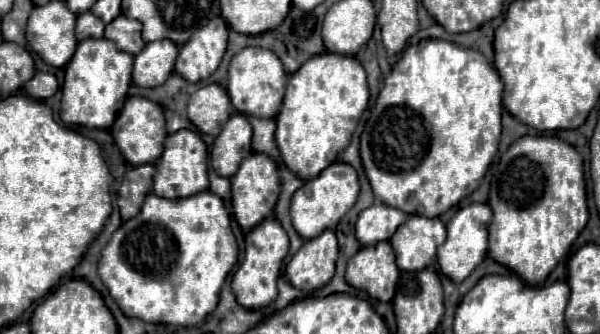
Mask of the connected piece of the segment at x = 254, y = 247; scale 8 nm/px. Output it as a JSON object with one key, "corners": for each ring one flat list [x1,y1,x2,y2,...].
{"corners":[[275,218,263,220,259,226,255,226,255,230,251,230,247,234,245,258,231,282,233,294,241,306,245,306,249,310,261,310,277,298,277,276,279,276,279,270,281,270,281,264,283,264,283,258,287,256,287,252,289,252,287,234,285,234,283,226,279,226,279,222,275,222]]}

